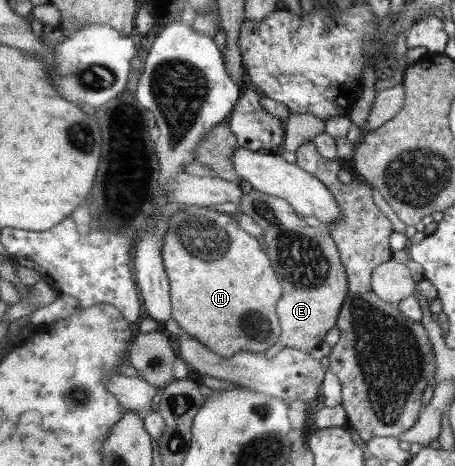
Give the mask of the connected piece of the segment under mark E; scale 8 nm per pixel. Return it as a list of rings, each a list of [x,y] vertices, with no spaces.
[[[254,188],[251,192],[242,195],[238,210],[253,218],[254,222],[264,230],[265,250],[282,285],[282,295],[276,306],[281,326],[279,343],[311,353],[323,342],[326,332],[336,326],[341,306],[348,295],[349,287],[345,267],[342,265],[338,248],[331,238],[330,231],[323,225],[316,226],[316,228],[308,226],[286,200]]]

